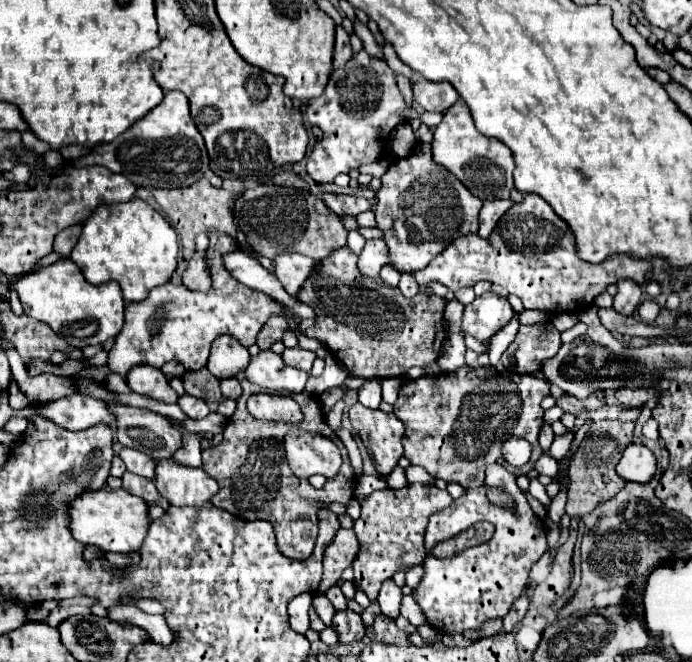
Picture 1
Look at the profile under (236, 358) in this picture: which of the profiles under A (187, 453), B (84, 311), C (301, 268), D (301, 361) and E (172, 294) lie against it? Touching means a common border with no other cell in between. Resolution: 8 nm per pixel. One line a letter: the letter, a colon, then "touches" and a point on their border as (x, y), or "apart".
A: apart
B: apart
C: apart
D: apart
E: touches (218, 337)

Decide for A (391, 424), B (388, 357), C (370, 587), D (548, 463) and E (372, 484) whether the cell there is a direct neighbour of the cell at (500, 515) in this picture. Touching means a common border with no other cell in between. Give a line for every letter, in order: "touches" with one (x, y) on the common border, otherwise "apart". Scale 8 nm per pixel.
A: apart
B: apart
C: touches (428, 521)
D: apart
E: apart

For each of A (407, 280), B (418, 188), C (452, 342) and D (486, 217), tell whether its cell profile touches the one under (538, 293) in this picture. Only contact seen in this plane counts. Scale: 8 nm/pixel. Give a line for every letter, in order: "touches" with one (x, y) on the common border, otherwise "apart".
A: touches (417, 280)
B: touches (444, 248)
C: apart
D: touches (495, 226)

